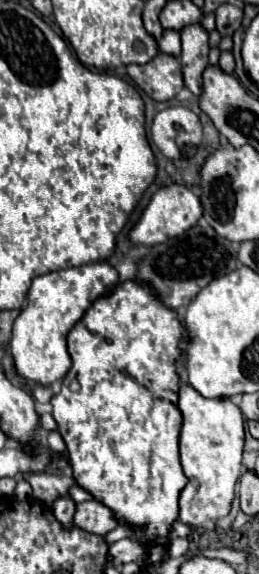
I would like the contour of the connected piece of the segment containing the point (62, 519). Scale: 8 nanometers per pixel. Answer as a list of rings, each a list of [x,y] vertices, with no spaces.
[[[62,496],[58,498],[54,504],[52,504],[52,512],[56,516],[56,520],[62,524],[62,526],[72,526],[72,516],[74,516],[74,508],[76,508],[76,502]]]

